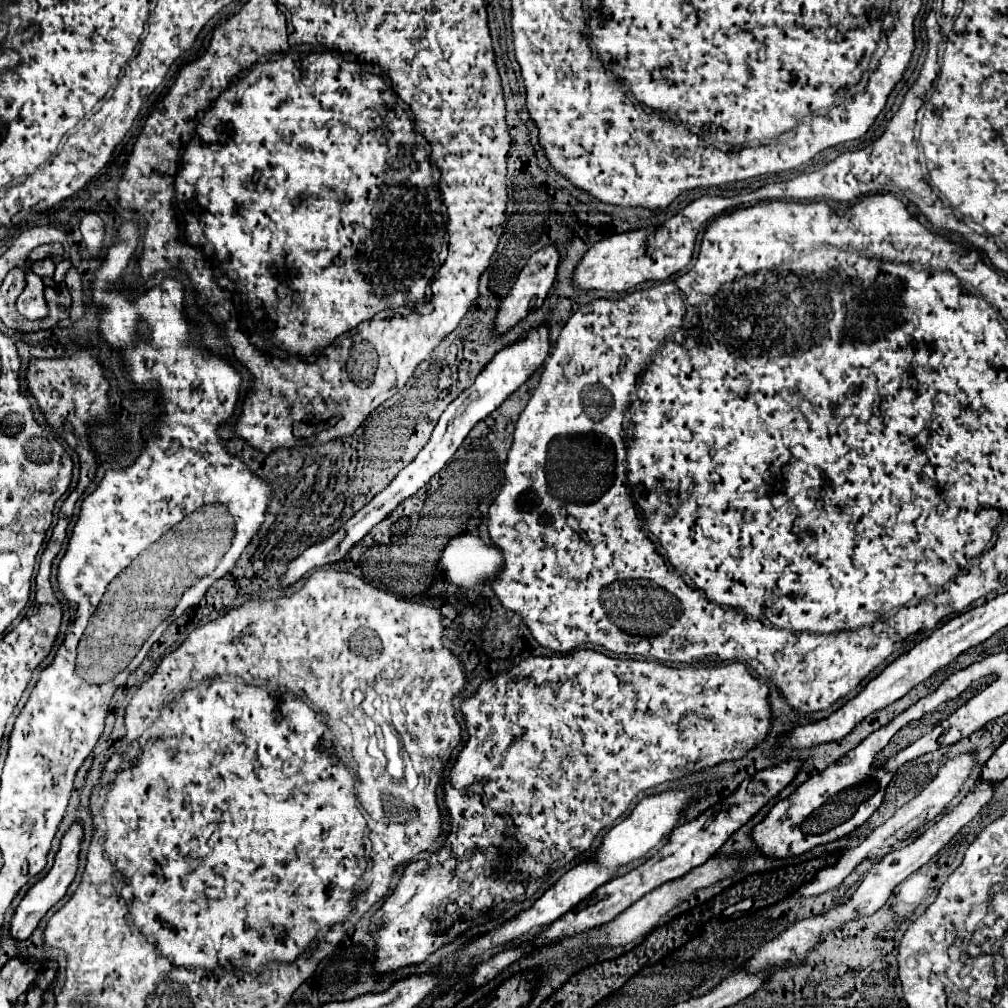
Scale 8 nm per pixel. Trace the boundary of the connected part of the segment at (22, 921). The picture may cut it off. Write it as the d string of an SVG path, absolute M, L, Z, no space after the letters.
M81 823L71 825L69 831L65 833L63 841L61 841L61 849L55 855L51 871L43 879L39 879L35 885L31 885L31 889L25 893L25 897L19 903L19 907L15 909L15 913L13 913L11 921L9 921L9 935L11 935L11 939L25 941L33 933L33 929L37 927L37 923L41 921L41 917L53 907L53 903L57 903L65 895L67 887L71 885L71 881L73 881L73 877L77 873L77 855L79 855L79 841L81 841L81 837L83 837Z

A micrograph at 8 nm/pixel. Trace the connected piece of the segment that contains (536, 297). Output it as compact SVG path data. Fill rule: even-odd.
M547 245L545 249L539 249L529 261L527 265L521 269L515 285L511 287L511 293L507 293L507 297L503 299L503 307L499 307L497 313L497 333L505 333L509 331L519 319L527 317L527 313L531 313L533 309L541 307L543 299L547 297L555 275L557 275L557 267L559 267L559 249L557 245Z

